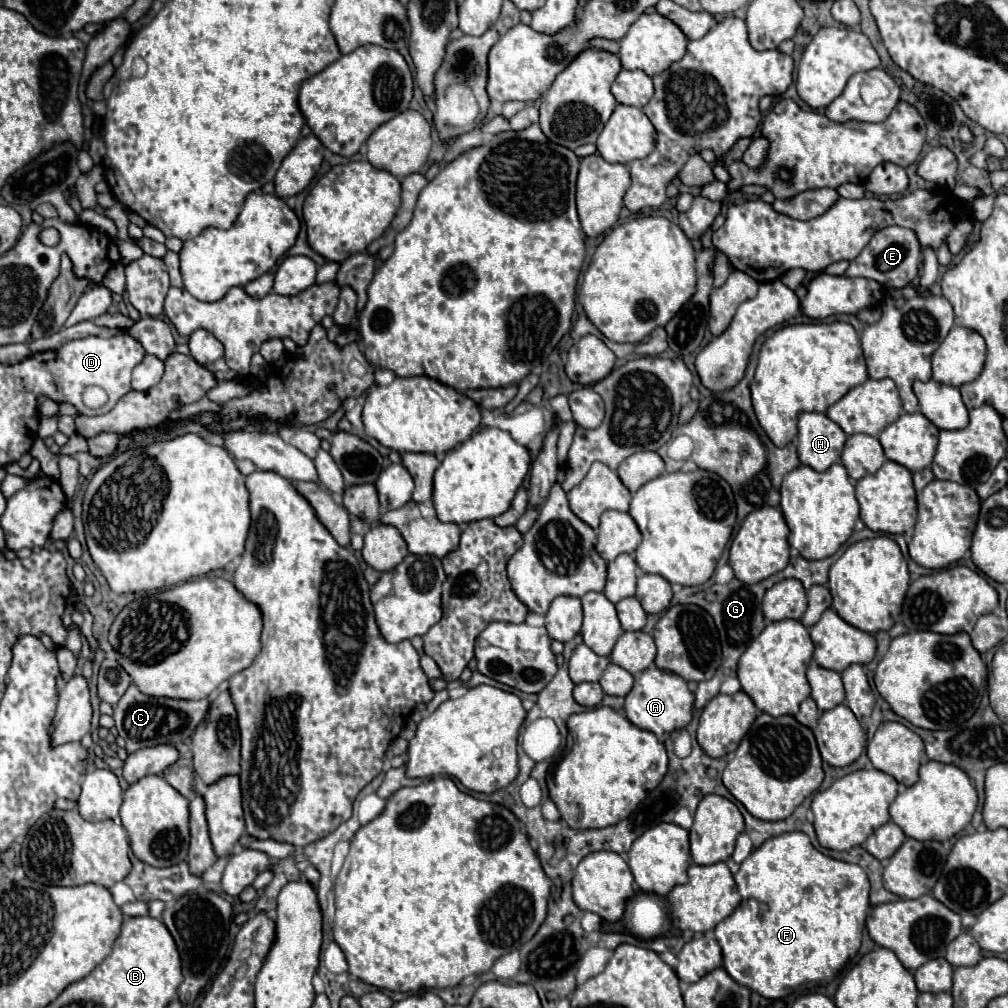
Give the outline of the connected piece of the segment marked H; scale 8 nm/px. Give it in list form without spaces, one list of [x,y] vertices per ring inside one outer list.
[[[803,412],[799,416],[797,454],[801,464],[817,472],[839,462],[847,434],[821,412]]]

